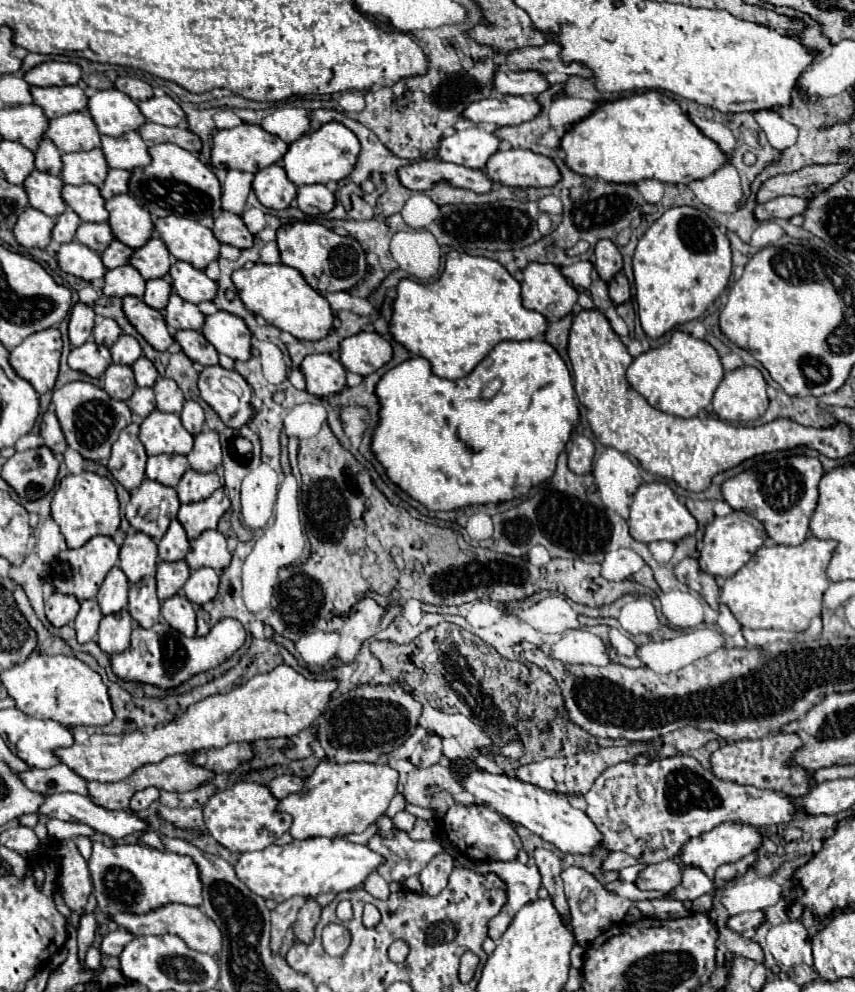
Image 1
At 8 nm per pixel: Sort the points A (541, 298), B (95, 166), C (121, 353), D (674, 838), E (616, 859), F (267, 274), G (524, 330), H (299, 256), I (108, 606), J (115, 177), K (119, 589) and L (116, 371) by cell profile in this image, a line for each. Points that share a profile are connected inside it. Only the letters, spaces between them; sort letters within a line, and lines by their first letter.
A
B
C
D
E
F
G
H
I K
J
L

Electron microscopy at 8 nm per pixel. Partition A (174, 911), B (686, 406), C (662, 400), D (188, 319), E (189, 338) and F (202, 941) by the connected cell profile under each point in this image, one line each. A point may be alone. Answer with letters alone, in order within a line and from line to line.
A F
B C
D
E

